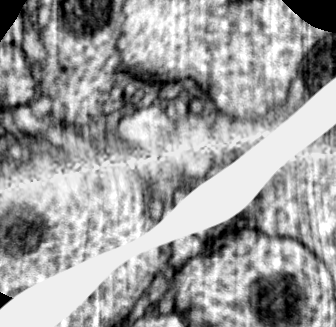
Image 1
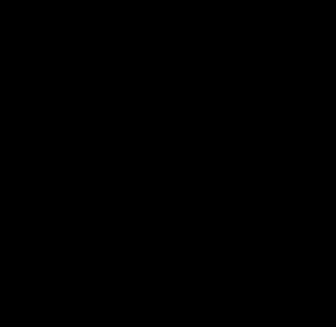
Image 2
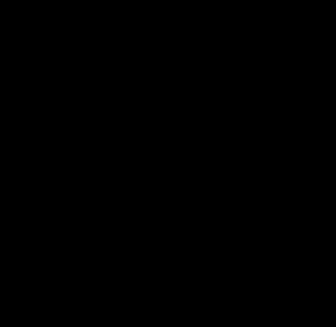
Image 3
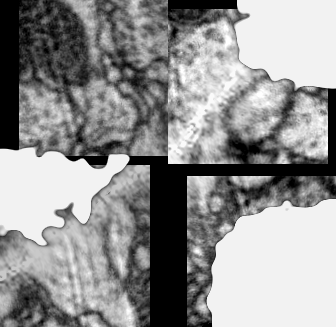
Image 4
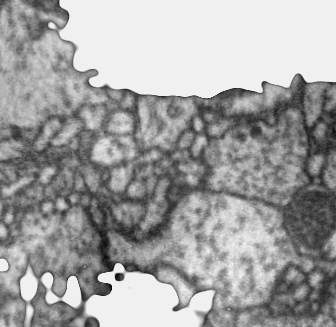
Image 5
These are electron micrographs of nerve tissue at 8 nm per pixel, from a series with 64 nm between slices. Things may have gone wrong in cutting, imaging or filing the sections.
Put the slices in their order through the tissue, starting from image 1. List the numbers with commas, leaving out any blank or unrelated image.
1, 5, 4

